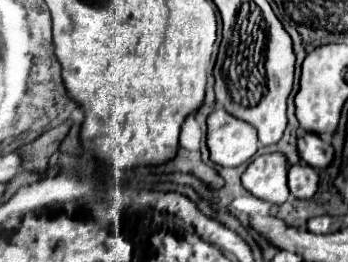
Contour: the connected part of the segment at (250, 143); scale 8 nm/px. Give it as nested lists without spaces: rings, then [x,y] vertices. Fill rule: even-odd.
[[[214,109],[208,115],[206,145],[214,163],[238,167],[258,151],[258,135],[250,123],[236,119],[224,109]]]

